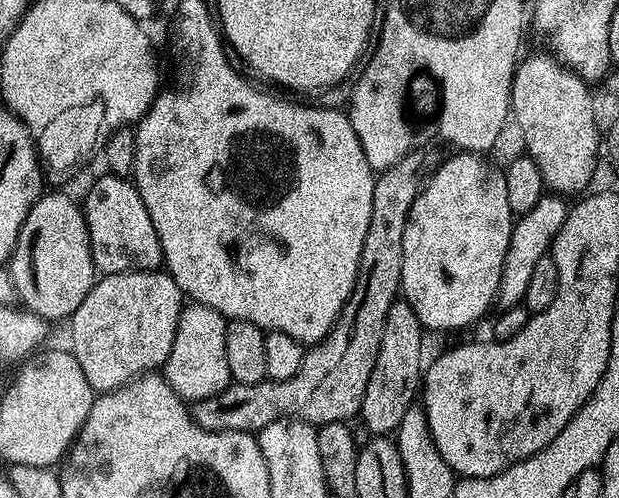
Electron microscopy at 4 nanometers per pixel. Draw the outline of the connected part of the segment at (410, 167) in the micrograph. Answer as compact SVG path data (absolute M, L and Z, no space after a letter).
M413 149L400 163L381 170L374 178L372 191L372 219L368 223L368 235L364 235L364 251L360 259L360 267L356 275L356 283L348 303L340 311L332 331L320 343L309 346L304 355L304 363L300 363L300 371L287 381L265 380L255 385L239 385L232 383L220 395L212 395L212 399L200 399L193 402L194 422L208 431L240 431L257 434L259 429L268 427L276 419L295 417L297 421L306 421L315 427L331 425L337 421L350 423L361 414L364 403L364 391L368 387L368 375L372 375L372 367L376 367L376 355L380 355L380 339L384 339L384 323L388 319L388 307L399 300L402 288L402 264L404 263L404 227L408 223L408 211L412 211L412 203L418 192L430 176L442 165L444 153L438 149Z

